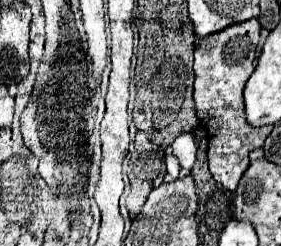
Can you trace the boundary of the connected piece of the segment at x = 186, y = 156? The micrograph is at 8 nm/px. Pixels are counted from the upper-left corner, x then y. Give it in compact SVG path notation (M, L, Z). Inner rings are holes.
M184 132L172 142L172 154L180 160L184 174L190 172L190 168L196 160L197 149L198 145L194 140L194 136L192 136L192 132Z

